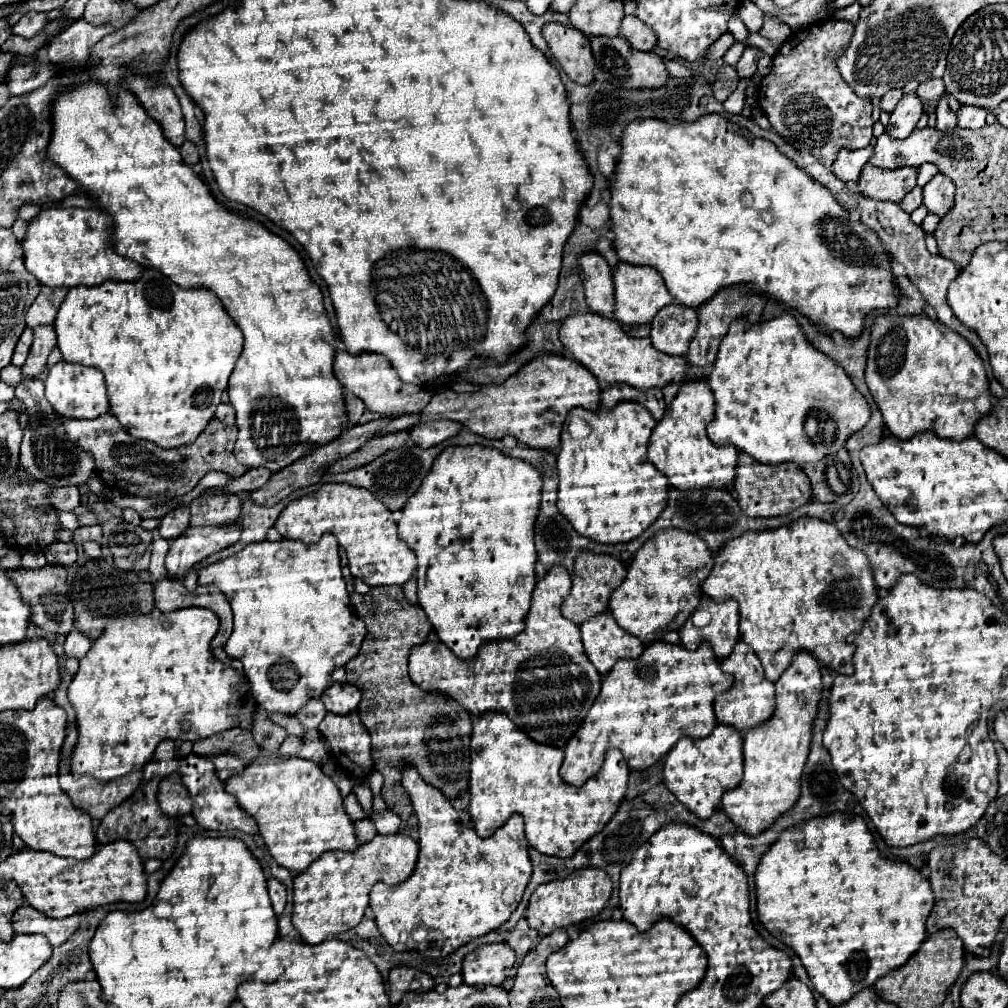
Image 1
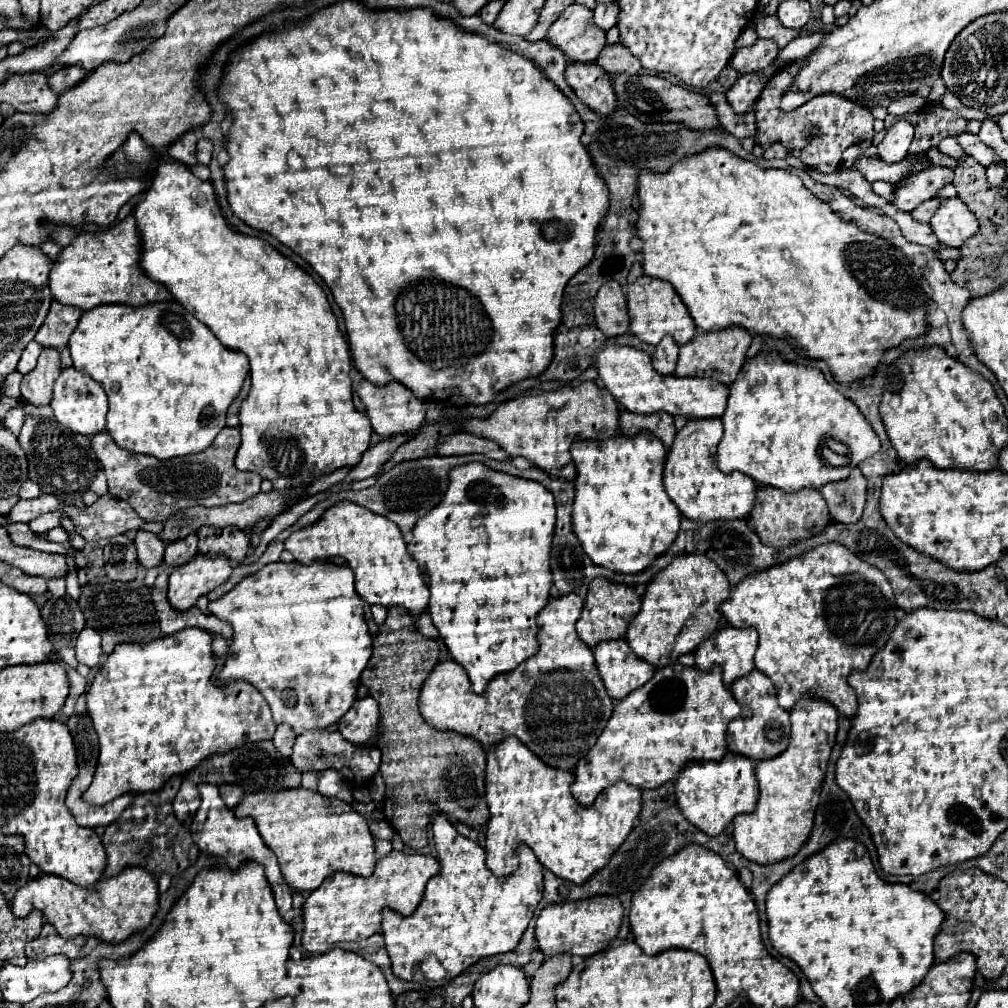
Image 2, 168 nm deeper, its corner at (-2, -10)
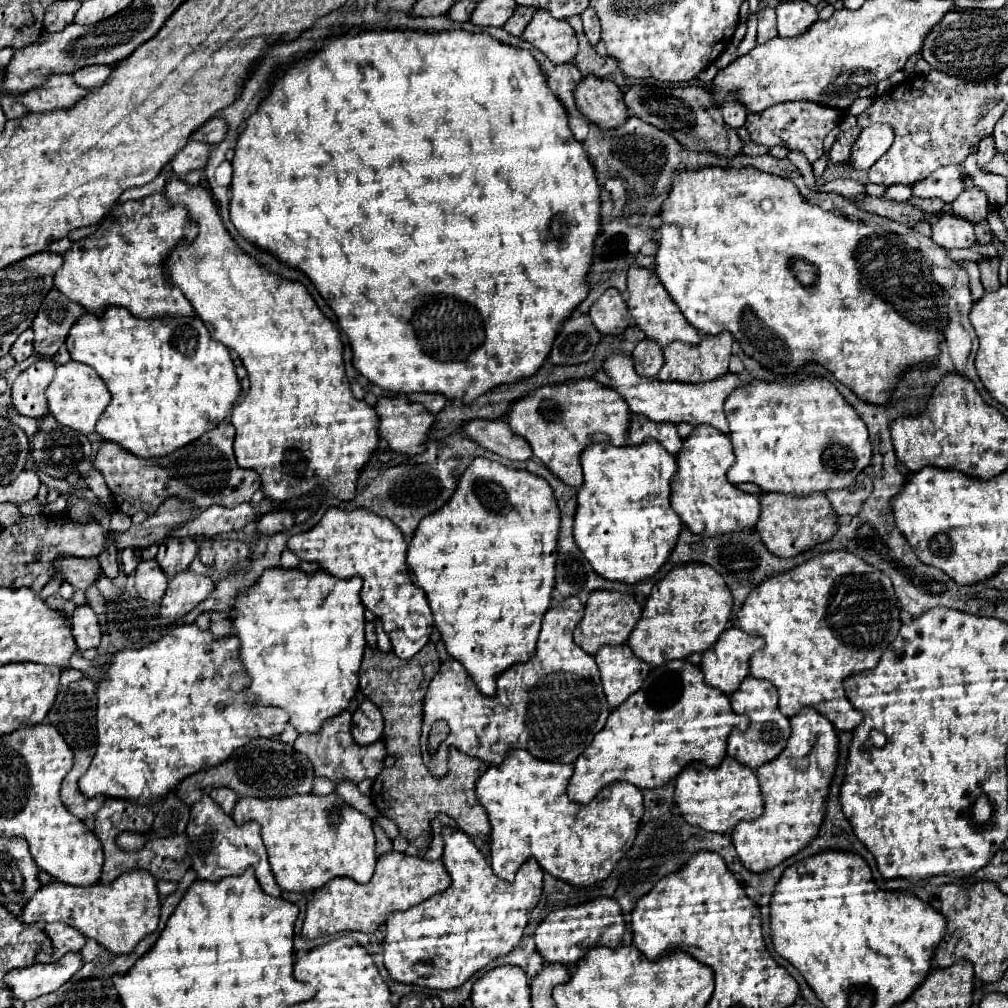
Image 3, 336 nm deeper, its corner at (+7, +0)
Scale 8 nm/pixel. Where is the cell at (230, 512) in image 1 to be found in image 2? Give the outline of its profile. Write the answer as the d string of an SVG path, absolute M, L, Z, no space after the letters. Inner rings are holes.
M225 526L223 530L215 528L199 528L199 552L215 556L215 554L227 554L233 562L241 562L249 552L249 536L245 530L239 530L235 526Z

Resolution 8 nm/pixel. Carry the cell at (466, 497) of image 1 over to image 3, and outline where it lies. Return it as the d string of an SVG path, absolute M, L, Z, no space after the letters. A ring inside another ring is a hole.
M476 458L470 464L470 468L462 474L450 504L446 504L442 510L434 512L430 516L426 516L420 522L414 538L410 540L408 568L414 578L414 584L418 584L426 592L428 604L434 614L434 626L438 628L448 654L452 658L456 658L460 664L464 664L464 668L474 678L476 686L480 688L480 692L484 696L496 696L496 678L506 668L510 668L518 662L530 660L536 652L536 640L538 640L538 634L542 628L542 618L544 618L546 610L550 608L550 600L552 600L552 592L554 592L554 584L556 584L556 560L554 560L554 552L558 552L556 546L558 546L558 504L554 504L554 494L550 492L550 486L546 484L546 480L542 480L526 470L512 470L508 466L492 462L488 458Z

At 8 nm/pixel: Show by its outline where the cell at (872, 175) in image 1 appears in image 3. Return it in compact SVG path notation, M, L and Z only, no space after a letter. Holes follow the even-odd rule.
M944 166L930 174L926 180L912 186L914 196L920 198L940 198L946 204L952 204L966 190L960 166Z

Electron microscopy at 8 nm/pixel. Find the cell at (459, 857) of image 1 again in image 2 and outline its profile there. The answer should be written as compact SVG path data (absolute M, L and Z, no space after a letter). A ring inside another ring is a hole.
M439 810L433 812L433 842L441 870L427 882L421 904L409 916L391 908L385 908L381 914L381 930L393 972L403 980L421 984L427 982L421 972L421 962L429 954L439 956L447 972L445 980L449 980L479 958L513 950L543 896L543 866L523 844L515 850L519 858L517 872L499 878L487 870L485 850L469 838L457 838L455 826Z

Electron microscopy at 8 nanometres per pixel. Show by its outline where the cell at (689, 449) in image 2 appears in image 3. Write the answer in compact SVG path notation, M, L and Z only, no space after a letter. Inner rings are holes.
M698 426L690 438L684 440L682 452L676 456L678 474L672 484L672 508L678 512L682 522L690 532L700 536L720 536L726 532L748 532L756 528L760 516L760 500L752 494L744 494L740 488L726 480L730 464L734 464L734 450L730 448L730 438L710 426Z

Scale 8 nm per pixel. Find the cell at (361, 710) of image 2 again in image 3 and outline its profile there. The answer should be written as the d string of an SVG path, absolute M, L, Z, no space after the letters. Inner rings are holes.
M364 700L360 708L352 714L354 740L362 746L370 746L382 738L382 728L384 728L384 720L378 706L372 704L370 700Z

